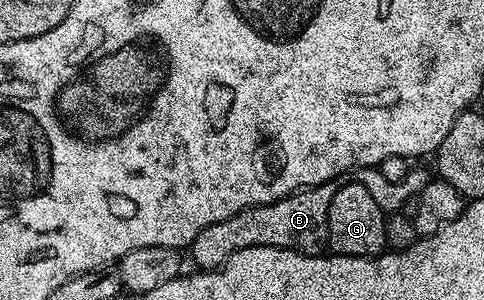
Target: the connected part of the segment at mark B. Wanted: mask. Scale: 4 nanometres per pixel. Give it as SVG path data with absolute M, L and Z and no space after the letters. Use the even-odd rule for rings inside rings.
M340 179L328 180L326 184L302 188L292 196L285 196L273 204L257 204L254 208L245 208L223 222L207 226L196 236L191 245L193 260L197 263L194 265L201 270L219 268L232 252L255 246L293 248L296 252L306 252L308 256L324 253L329 238L331 198L335 198L341 186Z

